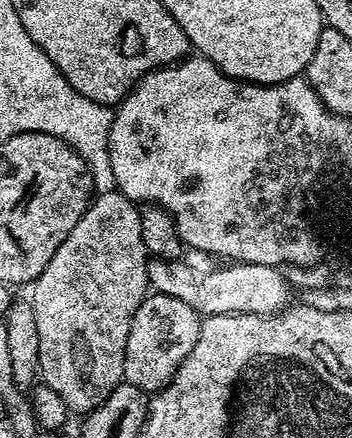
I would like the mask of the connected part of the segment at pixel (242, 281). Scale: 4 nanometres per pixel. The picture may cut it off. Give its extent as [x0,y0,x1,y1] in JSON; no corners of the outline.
[147,258,291,318]

